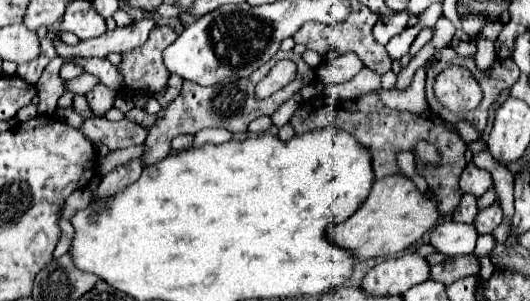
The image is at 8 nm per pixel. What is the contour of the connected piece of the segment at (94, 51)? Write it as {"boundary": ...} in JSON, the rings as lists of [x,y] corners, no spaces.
{"boundary":[[[142,17],[126,27],[116,27],[114,31],[106,31],[100,37],[80,41],[78,45],[66,45],[62,41],[56,41],[56,51],[64,61],[70,61],[70,57],[106,57],[108,53],[124,53],[132,51],[136,47],[142,47],[150,35],[150,31],[156,27],[154,17]]]}

